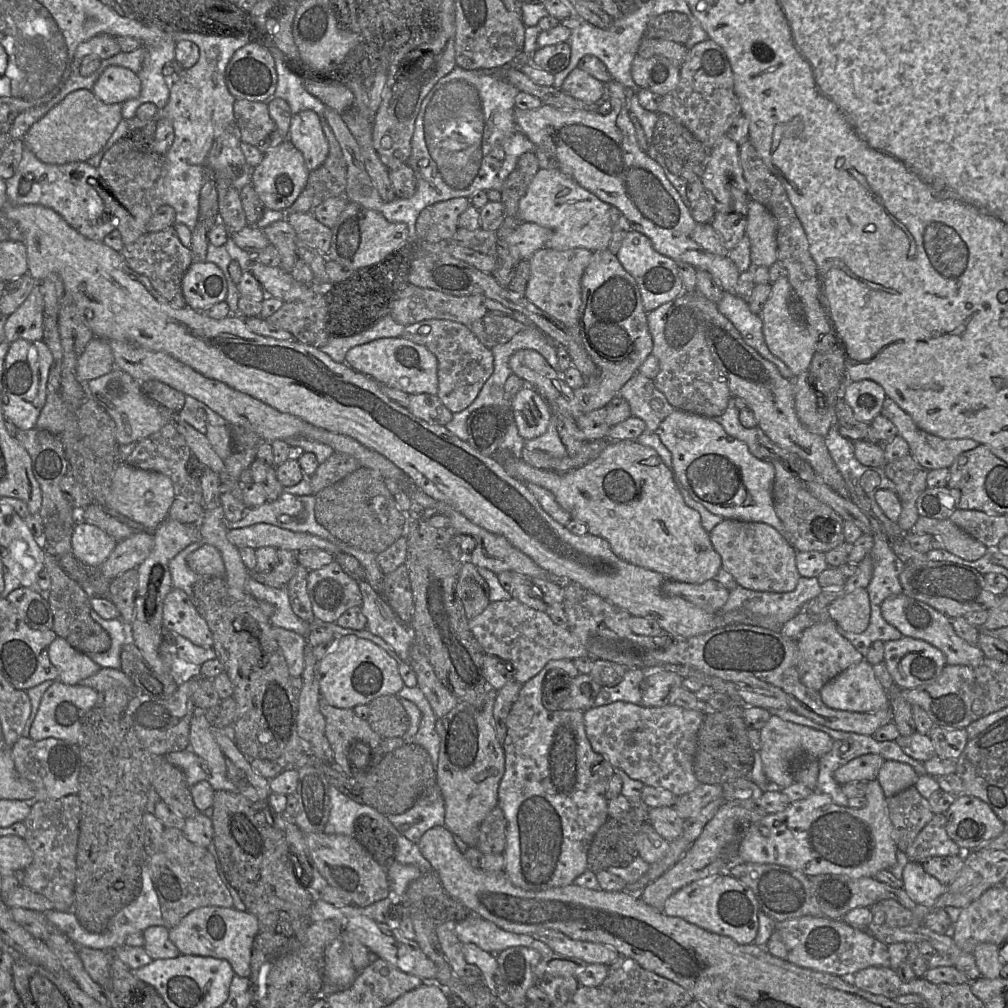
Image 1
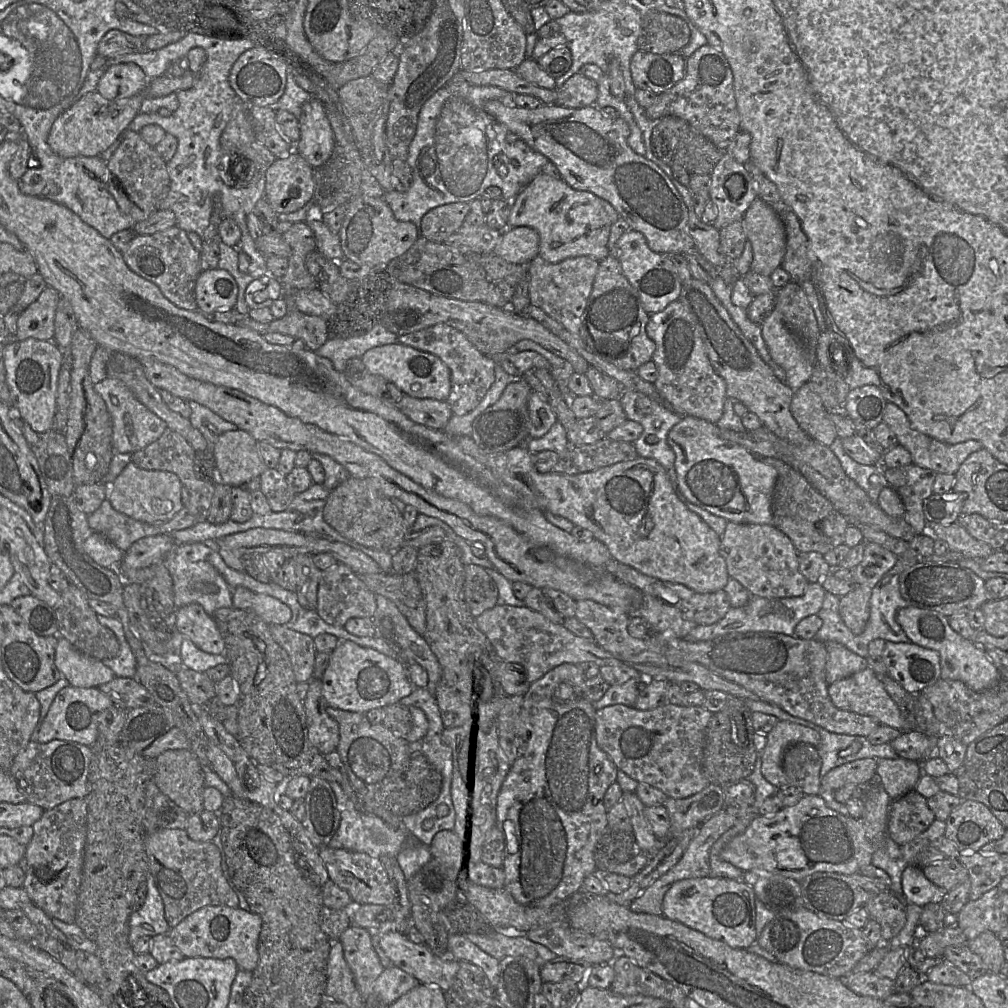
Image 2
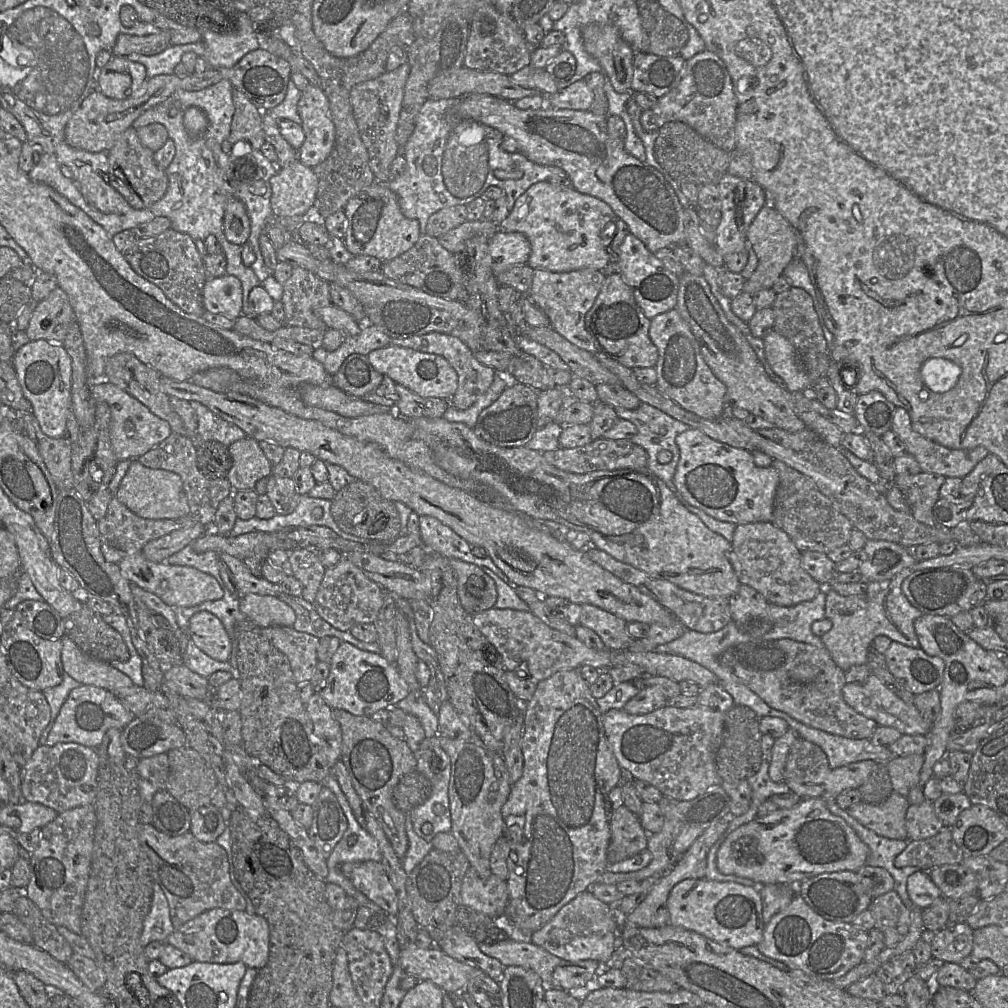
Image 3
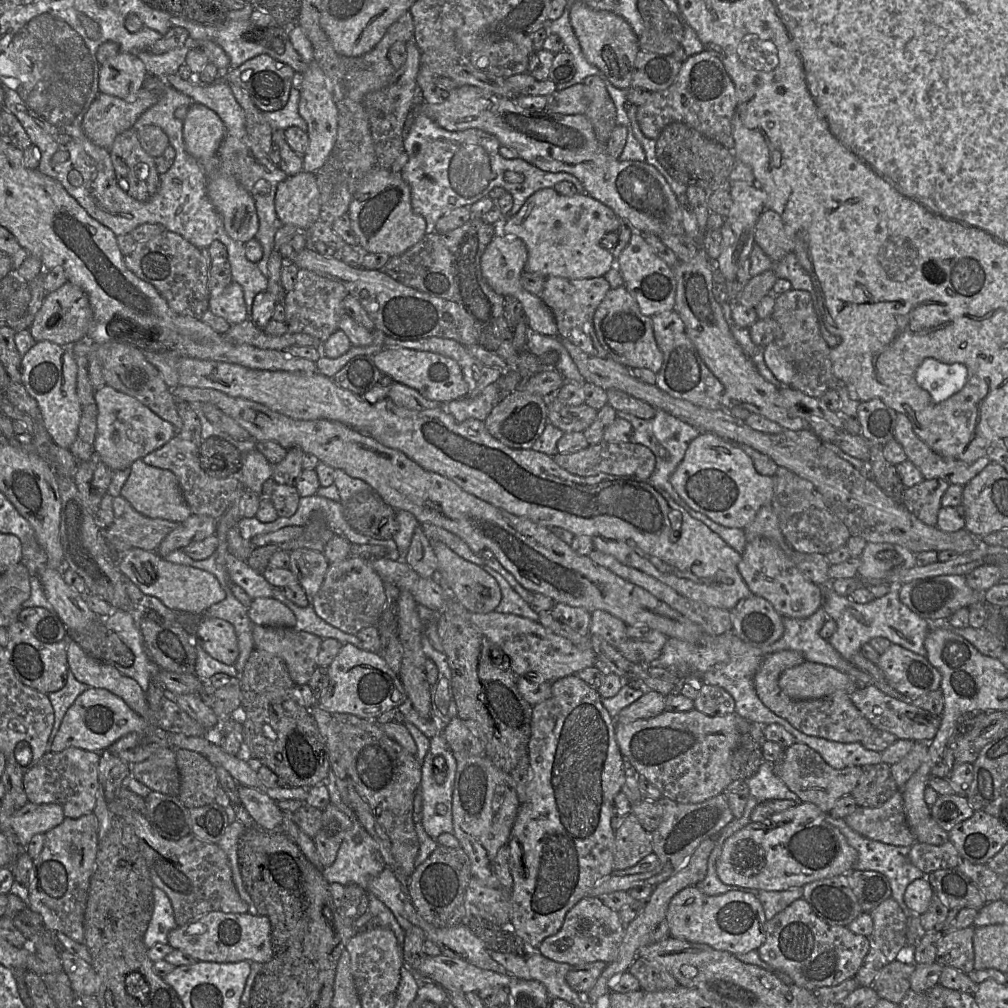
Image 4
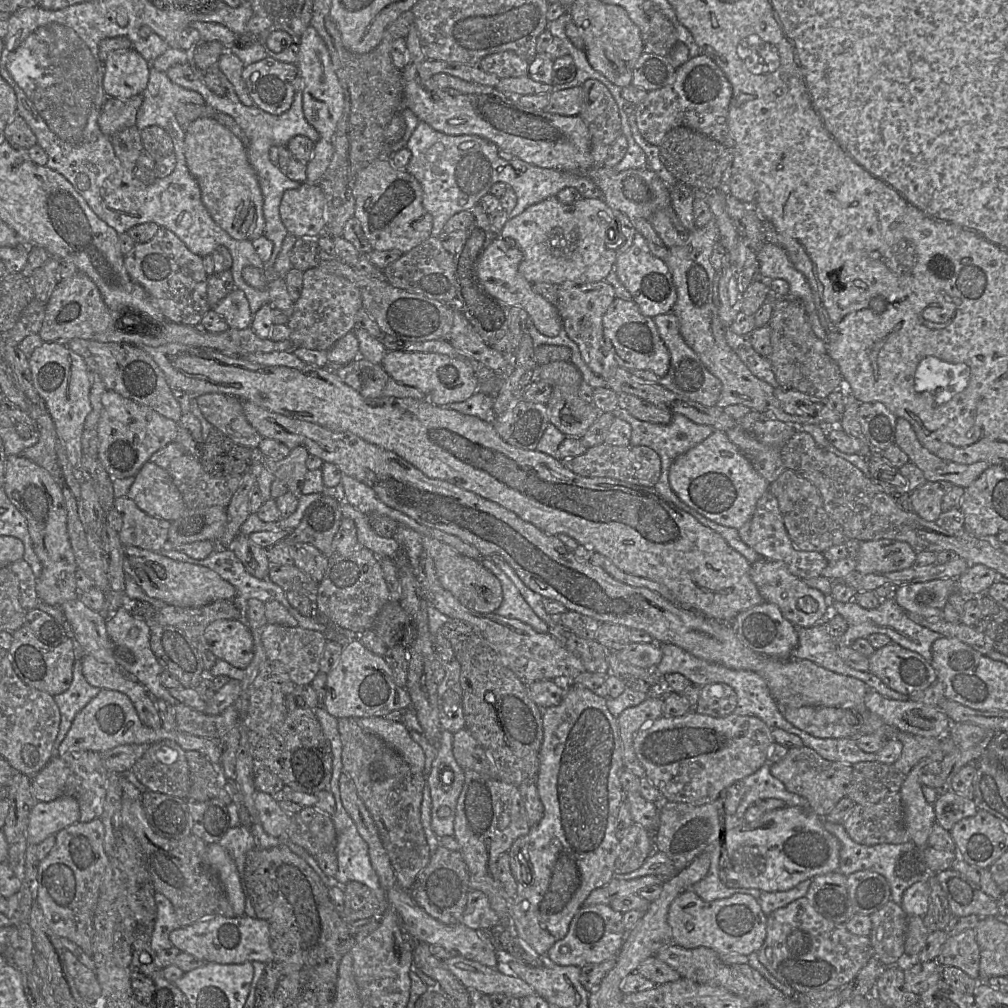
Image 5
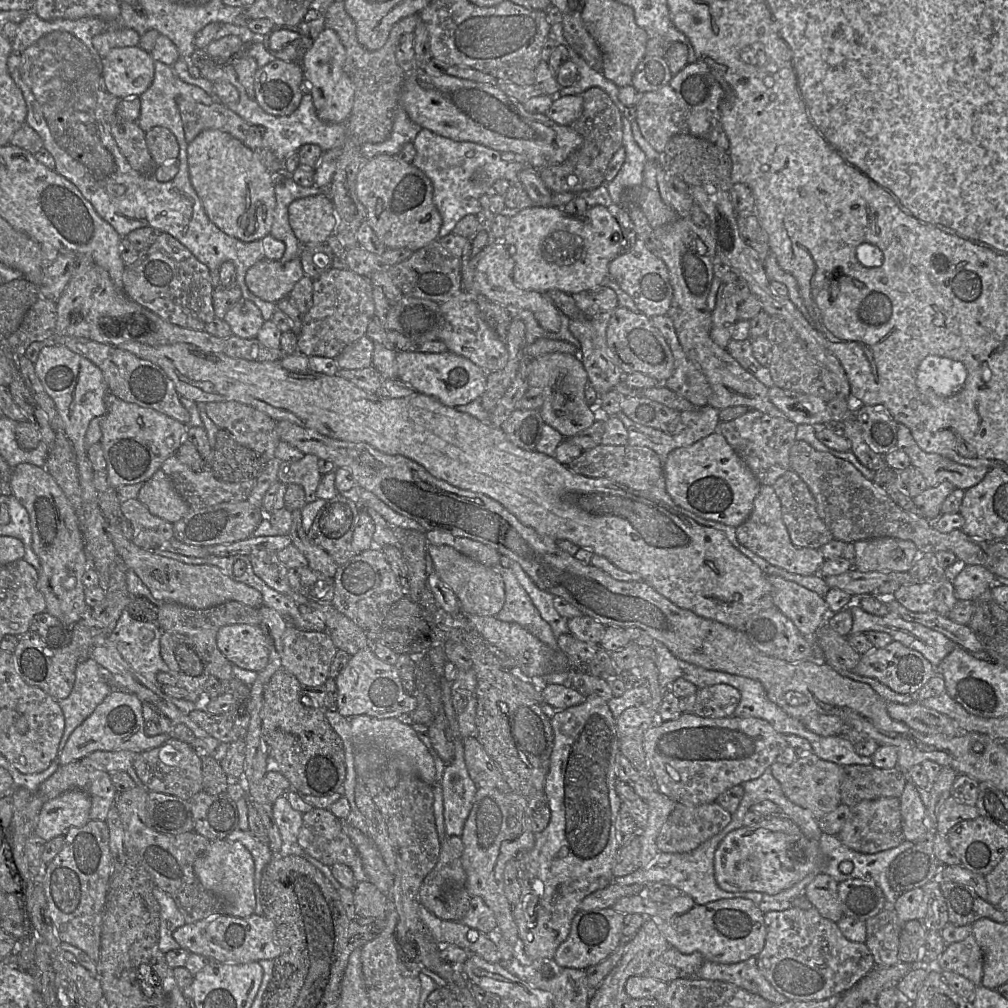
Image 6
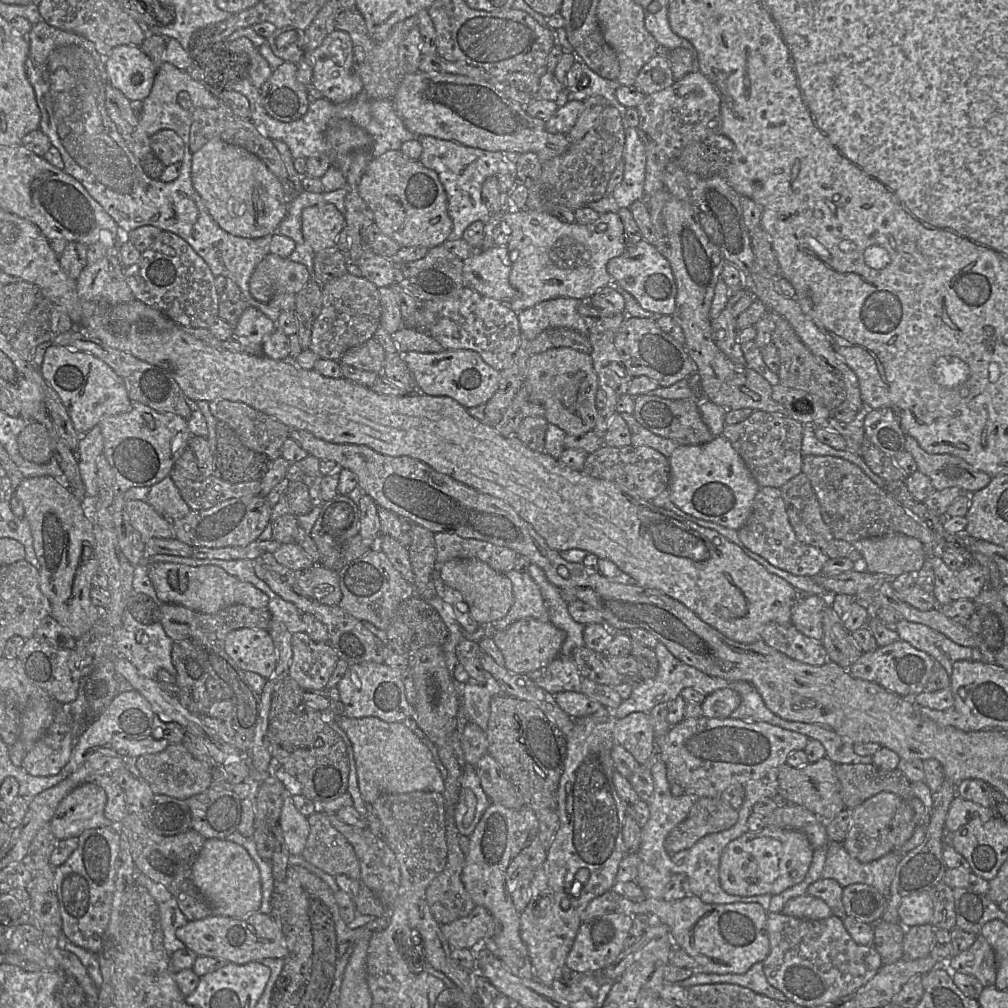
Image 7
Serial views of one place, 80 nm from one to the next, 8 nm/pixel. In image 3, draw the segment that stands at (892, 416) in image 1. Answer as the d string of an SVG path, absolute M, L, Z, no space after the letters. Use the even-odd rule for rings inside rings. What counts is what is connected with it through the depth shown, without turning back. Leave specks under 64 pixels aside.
M895 407L891 430L904 443L906 452L916 459L922 472L926 473L936 473L944 477L962 479L989 454L989 451L983 446L972 449L951 449L929 440L912 429L908 412L900 407Z

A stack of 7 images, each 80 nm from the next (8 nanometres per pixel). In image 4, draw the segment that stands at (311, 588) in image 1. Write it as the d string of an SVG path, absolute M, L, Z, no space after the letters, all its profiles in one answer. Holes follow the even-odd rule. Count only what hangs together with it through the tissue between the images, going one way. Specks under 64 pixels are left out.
M349 556L342 561L329 564L320 589L310 599L310 605L321 619L348 634L356 634L363 628L377 626L385 602L385 582L372 568L368 559L362 556Z

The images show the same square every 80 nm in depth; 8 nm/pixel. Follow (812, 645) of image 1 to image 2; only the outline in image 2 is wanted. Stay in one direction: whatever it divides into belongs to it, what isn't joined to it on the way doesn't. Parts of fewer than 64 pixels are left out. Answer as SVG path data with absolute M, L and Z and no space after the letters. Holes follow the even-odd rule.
M825 642L827 649L826 681L828 685L869 667L867 658L852 652L844 645Z

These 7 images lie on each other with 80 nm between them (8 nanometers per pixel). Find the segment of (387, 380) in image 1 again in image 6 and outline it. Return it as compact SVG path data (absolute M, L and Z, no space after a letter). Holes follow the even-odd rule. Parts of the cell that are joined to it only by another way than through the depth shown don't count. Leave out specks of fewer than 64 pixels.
M446 351L442 353L397 352L398 379L416 392L431 396L450 407L468 404L485 390L486 372L469 359Z

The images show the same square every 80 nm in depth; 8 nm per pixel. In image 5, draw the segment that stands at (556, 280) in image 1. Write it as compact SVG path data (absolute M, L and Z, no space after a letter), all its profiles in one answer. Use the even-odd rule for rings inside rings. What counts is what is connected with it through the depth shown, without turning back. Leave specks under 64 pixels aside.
M598 281L573 286L559 286L555 306L562 320L562 327L580 350L585 364L593 373L604 379L611 377L620 367L611 357L603 336L603 315L616 298L613 287L606 281Z

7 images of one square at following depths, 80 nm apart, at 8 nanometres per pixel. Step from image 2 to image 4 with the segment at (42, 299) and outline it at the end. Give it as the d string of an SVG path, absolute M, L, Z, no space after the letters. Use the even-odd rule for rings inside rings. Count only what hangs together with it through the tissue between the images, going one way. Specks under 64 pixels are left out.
M67 282L46 296L29 331L36 342L49 341L62 347L71 347L87 338L92 320L93 311L88 295L80 287Z

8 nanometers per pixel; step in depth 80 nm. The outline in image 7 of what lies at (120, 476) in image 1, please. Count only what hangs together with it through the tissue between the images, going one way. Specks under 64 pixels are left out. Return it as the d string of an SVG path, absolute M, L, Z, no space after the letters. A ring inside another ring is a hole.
M169 476L149 488L146 502L171 521L180 519L191 511Z

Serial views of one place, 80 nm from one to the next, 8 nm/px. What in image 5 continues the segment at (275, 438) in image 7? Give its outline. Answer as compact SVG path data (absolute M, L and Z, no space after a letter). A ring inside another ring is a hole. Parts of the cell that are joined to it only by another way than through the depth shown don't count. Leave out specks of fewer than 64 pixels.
M205 394L197 397L200 410L206 420L234 443L257 449L264 439L248 422L242 402L224 394Z

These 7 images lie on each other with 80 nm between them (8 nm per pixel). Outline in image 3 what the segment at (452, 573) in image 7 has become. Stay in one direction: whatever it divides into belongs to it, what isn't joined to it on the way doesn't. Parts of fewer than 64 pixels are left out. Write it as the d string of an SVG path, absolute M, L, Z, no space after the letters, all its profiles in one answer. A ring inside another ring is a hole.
M450 559L457 580L457 594L465 611L470 615L495 606L497 588L493 579L481 567L458 559Z

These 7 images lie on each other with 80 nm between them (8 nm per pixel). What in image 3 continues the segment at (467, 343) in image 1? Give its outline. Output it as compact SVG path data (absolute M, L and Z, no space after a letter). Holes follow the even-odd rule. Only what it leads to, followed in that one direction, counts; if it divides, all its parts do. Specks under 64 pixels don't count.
M430 332L420 336L393 339L389 345L411 348L423 353L433 353L445 358L455 369L458 375L458 386L454 395L449 399L449 404L457 409L468 409L481 395L483 395L493 382L495 369L480 363L474 356L474 352L457 337Z

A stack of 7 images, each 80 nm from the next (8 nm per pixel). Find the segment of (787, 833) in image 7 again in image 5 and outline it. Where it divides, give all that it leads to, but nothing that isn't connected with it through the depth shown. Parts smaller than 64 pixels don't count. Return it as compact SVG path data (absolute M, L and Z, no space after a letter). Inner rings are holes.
M785 806L727 833L720 852L719 878L729 888L788 891L807 879L836 872L840 849L839 839L825 829L823 818L810 808Z

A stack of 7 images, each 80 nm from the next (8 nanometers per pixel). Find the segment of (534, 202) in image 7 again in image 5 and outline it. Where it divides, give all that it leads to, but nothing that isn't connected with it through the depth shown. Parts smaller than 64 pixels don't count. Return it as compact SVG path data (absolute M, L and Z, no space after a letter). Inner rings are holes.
M586 80L582 85L582 89L583 103L579 116L583 119L589 130L594 166L605 166L604 163L611 145L622 134L619 109L608 88L599 80Z

